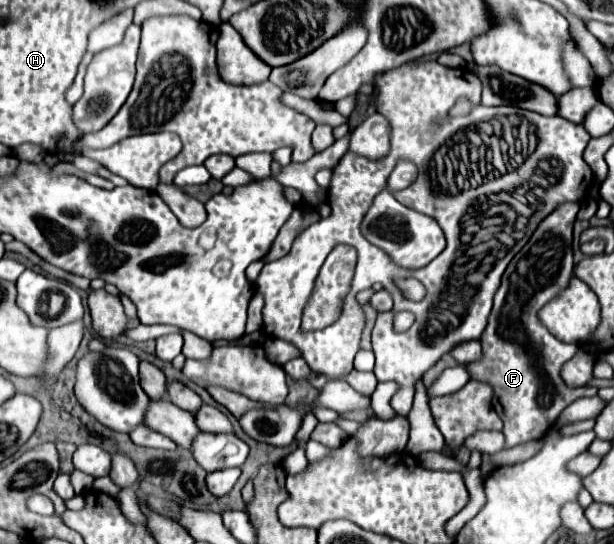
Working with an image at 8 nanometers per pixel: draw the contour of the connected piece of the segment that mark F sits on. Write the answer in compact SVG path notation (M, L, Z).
M578 203L558 205L546 219L542 219L526 247L520 249L520 253L516 253L516 257L508 263L502 285L494 295L488 325L478 339L484 347L484 355L476 359L476 363L464 365L472 381L492 387L494 409L504 421L506 447L542 439L562 409L580 397L596 395L596 389L590 387L570 389L564 385L560 379L560 367L572 359L574 345L566 345L552 337L536 317L538 309L544 307L560 289L564 289L574 273L572 223L578 209Z

